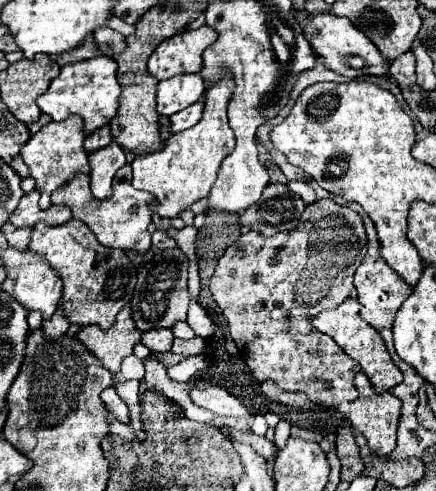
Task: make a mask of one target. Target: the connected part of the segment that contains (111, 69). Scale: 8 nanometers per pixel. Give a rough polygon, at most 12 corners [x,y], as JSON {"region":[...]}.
{"region":[[113,58],[67,64],[37,98],[52,120],[85,134],[109,124],[121,86]]}

